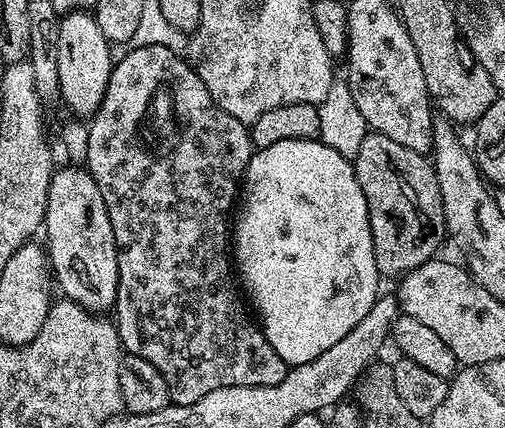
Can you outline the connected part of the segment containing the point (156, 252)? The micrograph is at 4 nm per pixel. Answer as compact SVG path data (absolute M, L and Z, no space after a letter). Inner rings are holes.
M164 45L131 46L129 50L130 52L119 63L117 60L111 66L110 80L108 81L108 89L104 93L104 101L89 120L88 157L85 162L90 176L96 181L96 185L100 185L100 197L104 197L104 205L108 209L108 217L112 221L112 233L116 237L116 245L118 246L118 300L114 303L113 314L118 315L116 326L118 336L122 338L123 348L131 355L139 355L148 361L152 361L152 365L156 365L156 369L160 369L160 373L164 373L164 381L168 381L170 402L179 407L192 405L196 401L200 401L200 397L212 393L212 389L224 389L232 385L252 385L253 387L280 385L281 382L288 379L288 374L286 374L288 365L279 357L276 349L272 349L272 345L268 345L266 335L261 326L252 318L251 312L249 310L246 312L242 308L242 303L238 300L240 287L236 282L235 272L232 270L232 251L228 246L232 239L230 228L232 212L235 210L236 200L240 195L240 184L252 154L252 144L247 124L240 122L239 119L228 113L224 113L224 109L220 109L214 104L204 81L200 81L200 77L194 72L193 66L179 52L168 49ZM163 78L179 78L181 80L176 89L176 101L178 102L179 111L190 120L190 123L187 123L187 137L181 143L182 151L178 151L178 155L174 155L174 159L162 159L162 163L154 163L154 159L146 159L146 155L142 155L142 147L138 147L138 143L134 143L134 127L136 120L146 108L150 92L157 86L157 82Z

